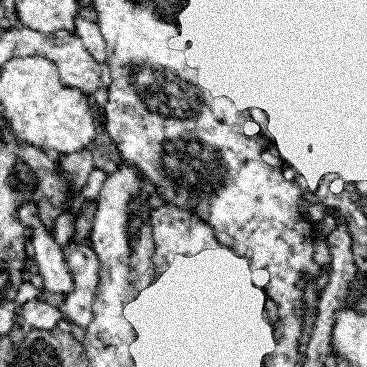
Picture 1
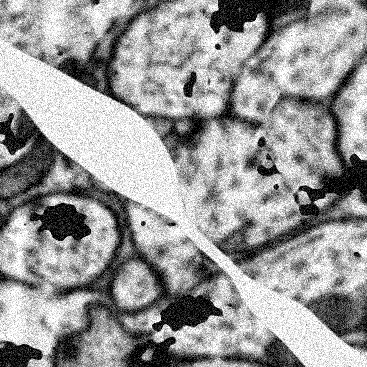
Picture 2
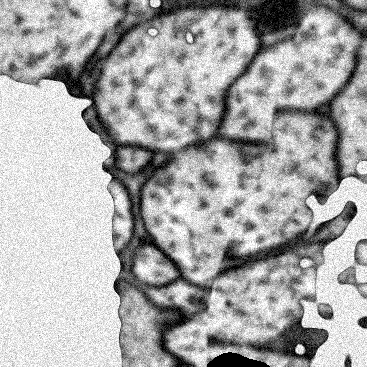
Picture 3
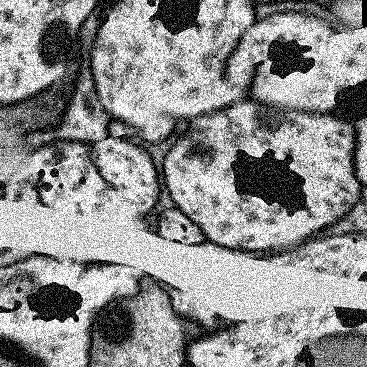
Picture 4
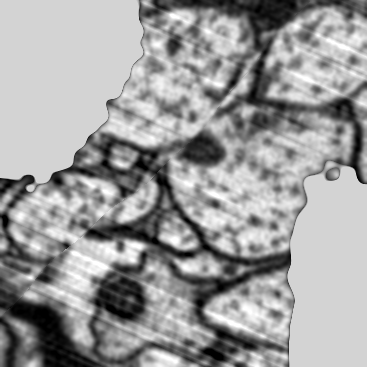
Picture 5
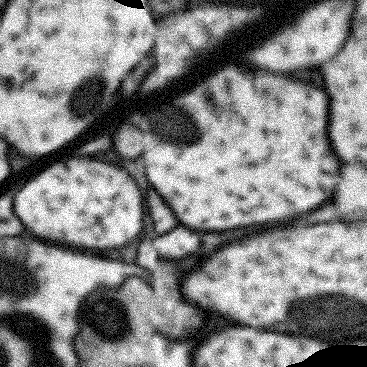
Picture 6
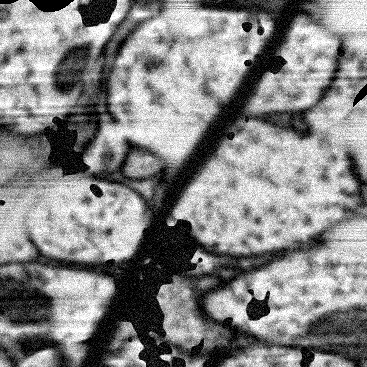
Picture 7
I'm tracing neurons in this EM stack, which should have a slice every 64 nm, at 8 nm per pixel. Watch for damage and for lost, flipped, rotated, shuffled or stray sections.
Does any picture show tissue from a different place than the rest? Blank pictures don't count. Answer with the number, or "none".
1

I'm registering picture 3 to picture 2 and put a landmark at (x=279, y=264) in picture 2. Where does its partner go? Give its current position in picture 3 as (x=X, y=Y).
(x=268, y=276)

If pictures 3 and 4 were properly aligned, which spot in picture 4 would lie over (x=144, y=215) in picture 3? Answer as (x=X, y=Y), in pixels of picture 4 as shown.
(x=166, y=183)

